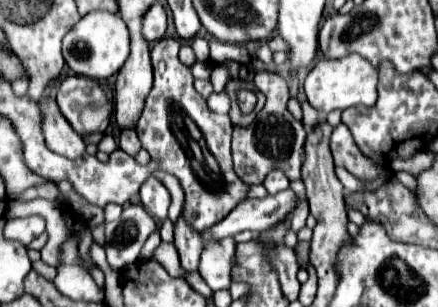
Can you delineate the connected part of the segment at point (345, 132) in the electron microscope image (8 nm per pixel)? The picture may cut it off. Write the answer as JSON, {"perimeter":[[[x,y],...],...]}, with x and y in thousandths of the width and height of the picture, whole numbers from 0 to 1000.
{"perimeter":[[[774,401],[769,414],[760,414],[756,498],[760,498],[760,518],[774,524],[797,564],[806,564],[811,577],[833,583],[833,590],[847,590],[884,557],[879,537],[856,537],[856,531],[847,531],[847,518],[838,518],[838,511],[829,511],[829,498],[820,498],[820,485],[801,446],[801,427],[792,420],[788,401]]]}

